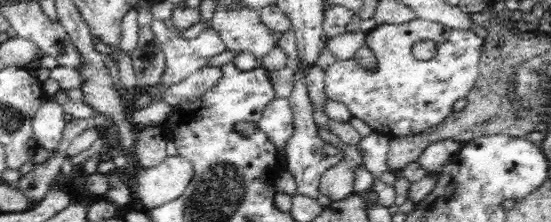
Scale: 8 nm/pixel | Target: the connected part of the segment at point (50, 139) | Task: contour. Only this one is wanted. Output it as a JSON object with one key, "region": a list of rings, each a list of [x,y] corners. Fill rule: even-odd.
{"region":[[[45,100],[33,119],[32,132],[37,143],[54,154],[58,151],[66,125],[64,109],[55,100]]]}

